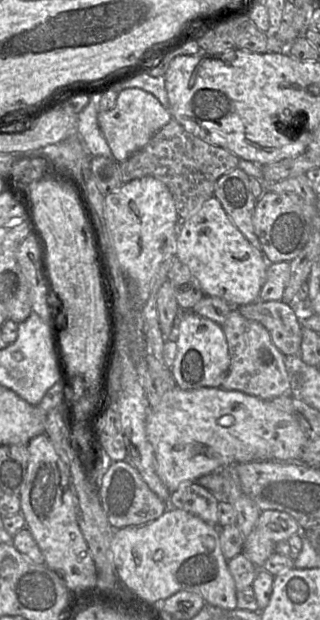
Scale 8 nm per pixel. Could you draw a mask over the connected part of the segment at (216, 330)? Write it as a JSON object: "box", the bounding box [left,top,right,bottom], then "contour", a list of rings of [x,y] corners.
{"box":[170,310,230,390],"contour":[[[182,310],[176,337],[177,355],[170,367],[176,385],[182,390],[221,387],[230,366],[230,355],[223,327],[193,310]]]}

